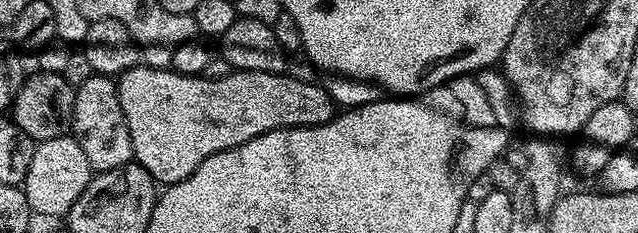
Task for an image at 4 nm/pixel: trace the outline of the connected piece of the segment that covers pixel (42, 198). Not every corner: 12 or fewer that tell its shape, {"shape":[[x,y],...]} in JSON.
{"shape":[[72,135],[43,140],[23,191],[64,217],[95,173]]}

